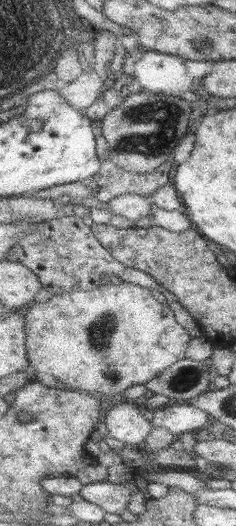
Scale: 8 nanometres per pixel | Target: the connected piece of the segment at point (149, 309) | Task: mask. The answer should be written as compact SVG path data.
M104 282L100 287L90 291L76 290L72 293L62 293L54 295L50 301L46 303L34 303L28 309L25 315L26 323L25 329L27 334L27 353L31 367L36 371L41 371L53 376L57 381L62 382L68 389L87 392L94 396L100 396L106 399L117 400L120 399L123 393L130 389L133 385L145 385L149 381L156 379L162 372L166 371L171 365L178 363L181 359L187 357L187 352L191 341L194 337L176 321L174 311L169 306L163 305L156 297L152 295L150 288L142 287L128 282L121 282L121 284L113 285Z

